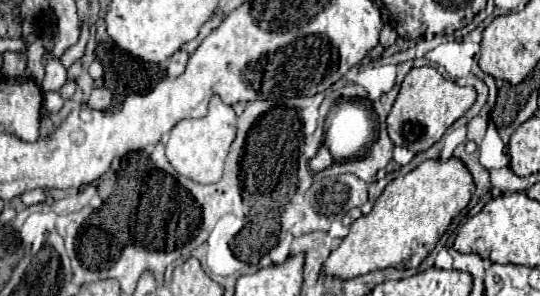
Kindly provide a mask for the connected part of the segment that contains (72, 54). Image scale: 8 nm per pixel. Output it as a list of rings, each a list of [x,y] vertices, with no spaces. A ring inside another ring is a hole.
[[[84,23],[81,28],[80,39],[61,56],[60,60],[64,67],[68,69],[73,63],[78,61],[84,54],[86,44],[89,39],[89,26]]]

